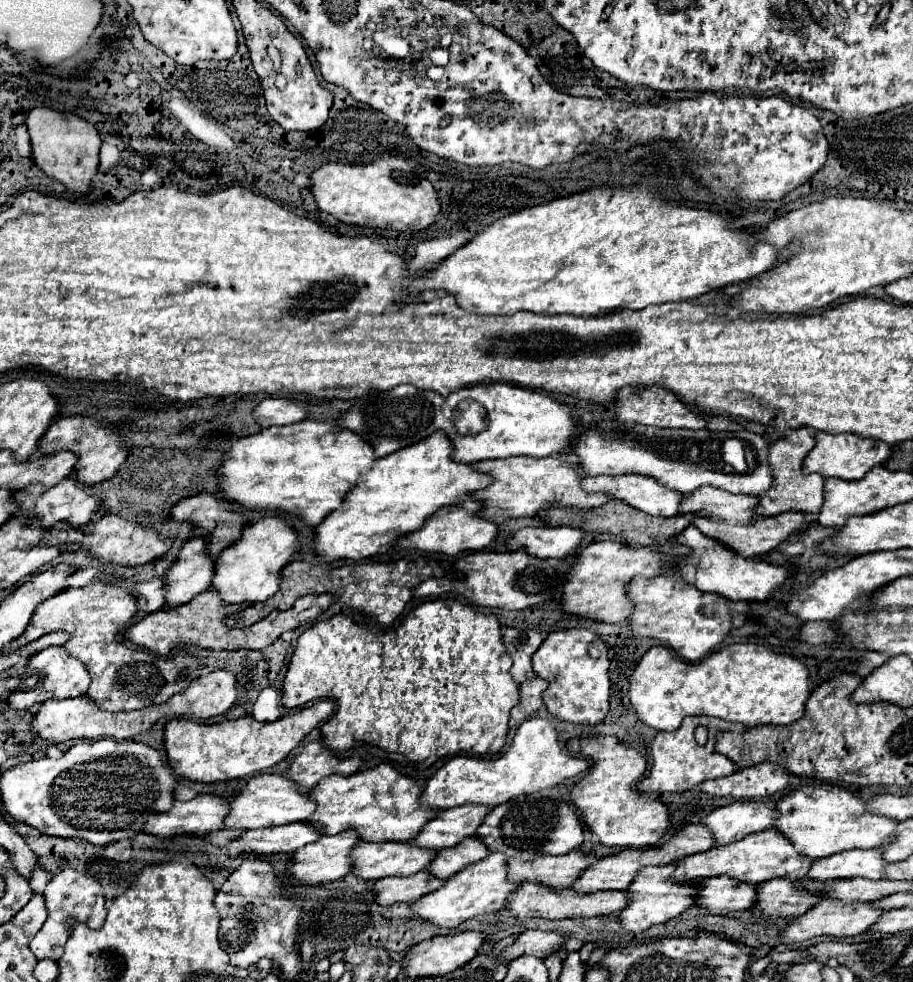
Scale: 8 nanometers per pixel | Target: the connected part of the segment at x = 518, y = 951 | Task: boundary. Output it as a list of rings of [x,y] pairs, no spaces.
[[[527,930],[519,934],[519,938],[509,946],[509,952],[505,952],[505,960],[515,960],[523,954],[533,954],[537,958],[547,958],[553,954],[561,944],[565,942],[563,932],[543,932],[543,930]]]

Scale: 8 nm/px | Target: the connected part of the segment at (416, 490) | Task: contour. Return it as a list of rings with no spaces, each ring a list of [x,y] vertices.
[[[443,430],[433,432],[431,436],[405,446],[385,458],[377,458],[377,464],[373,464],[373,472],[349,492],[349,500],[333,512],[333,516],[327,516],[315,530],[315,552],[323,556],[327,562],[339,560],[339,558],[349,558],[349,560],[361,560],[369,558],[381,552],[383,546],[395,546],[401,536],[407,536],[411,532],[417,532],[423,528],[433,514],[437,514],[445,506],[457,504],[465,494],[473,494],[481,488],[487,488],[493,482],[493,478],[487,472],[477,470],[473,464],[461,464],[453,460],[453,442]]]

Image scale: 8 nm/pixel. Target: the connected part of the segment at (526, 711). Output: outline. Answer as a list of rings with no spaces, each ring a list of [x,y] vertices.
[[[533,678],[533,680],[529,680],[529,682],[523,682],[523,684],[519,686],[521,700],[519,700],[519,704],[513,708],[511,718],[513,718],[515,722],[519,722],[519,720],[525,720],[527,716],[531,716],[533,712],[537,712],[537,710],[541,708],[541,704],[543,704],[541,694],[545,692],[545,688],[547,688],[547,682],[541,680],[541,678]]]

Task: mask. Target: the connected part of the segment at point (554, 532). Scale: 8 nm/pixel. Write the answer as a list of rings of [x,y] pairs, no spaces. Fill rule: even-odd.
[[[569,526],[523,528],[513,532],[507,546],[511,550],[527,550],[537,558],[567,558],[581,546],[583,534],[583,530]]]

